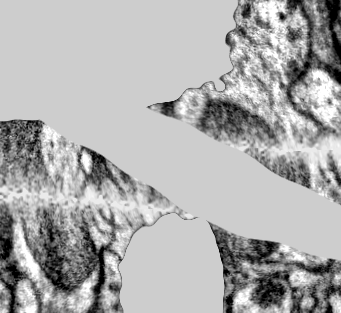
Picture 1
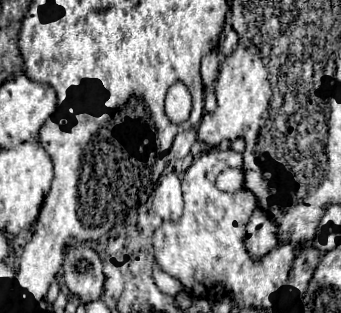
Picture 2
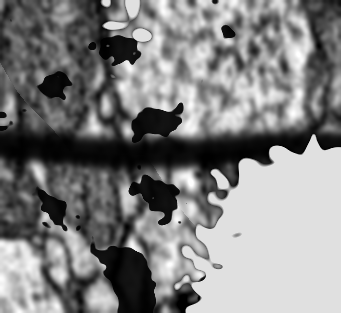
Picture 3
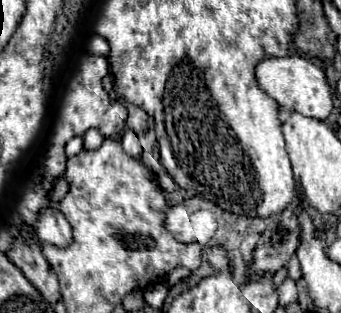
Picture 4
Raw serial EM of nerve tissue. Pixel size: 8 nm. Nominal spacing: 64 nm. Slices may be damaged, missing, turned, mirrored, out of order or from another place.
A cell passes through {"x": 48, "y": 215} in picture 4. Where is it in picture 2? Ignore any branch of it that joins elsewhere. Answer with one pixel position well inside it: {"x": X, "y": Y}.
{"x": 261, "y": 238}

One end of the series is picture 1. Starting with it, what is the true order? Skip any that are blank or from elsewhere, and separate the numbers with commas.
1, 3, 2, 4

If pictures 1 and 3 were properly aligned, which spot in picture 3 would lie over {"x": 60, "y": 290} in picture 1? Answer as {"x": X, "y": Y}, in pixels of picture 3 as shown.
{"x": 89, "y": 263}

